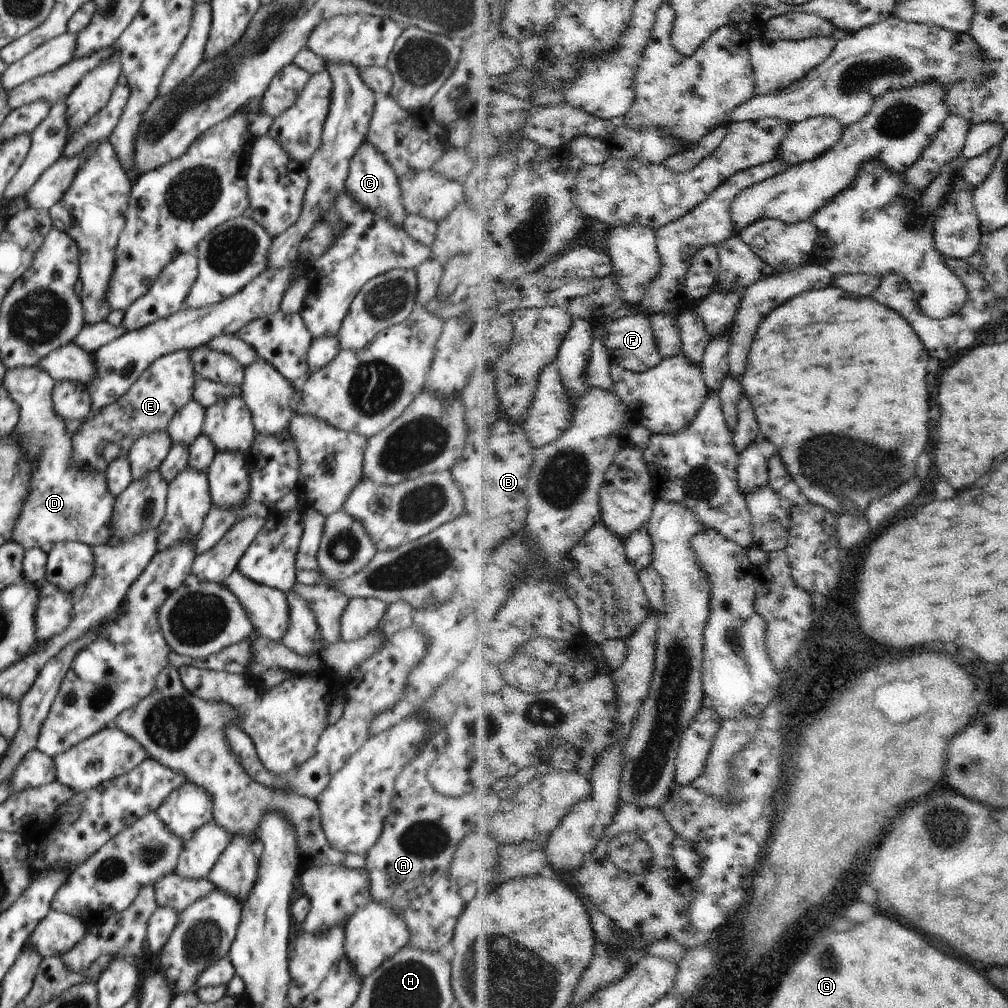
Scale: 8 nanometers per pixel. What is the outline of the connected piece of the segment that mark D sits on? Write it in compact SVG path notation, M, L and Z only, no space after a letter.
M22 366L10 368L5 372L3 386L19 410L18 424L14 427L14 436L18 448L26 454L30 464L30 492L24 498L24 508L12 530L12 541L20 542L25 550L40 548L46 553L56 542L75 541L86 546L108 545L110 540L110 524L112 524L112 508L116 498L110 494L106 484L105 472L84 466L82 470L72 462L72 436L66 428L64 420L56 414L53 407L52 391L56 380L44 372L42 368Z

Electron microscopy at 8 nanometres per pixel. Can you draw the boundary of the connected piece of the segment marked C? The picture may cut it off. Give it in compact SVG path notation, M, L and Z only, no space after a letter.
M367 140L360 144L351 156L345 189L352 196L352 202L356 200L364 208L370 208L372 212L376 212L378 218L390 220L394 226L400 226L400 228L404 226L407 212L402 200L399 179L394 174L390 163L386 162L386 158Z

